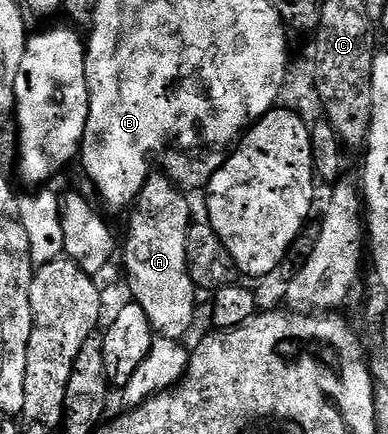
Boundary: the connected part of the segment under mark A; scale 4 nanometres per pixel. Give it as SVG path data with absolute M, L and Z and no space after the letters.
M164 172L150 173L143 184L129 218L129 235L125 238L125 274L129 277L132 301L147 312L147 320L153 326L154 335L163 338L184 339L184 334L193 326L197 314L198 287L194 286L187 268L187 232L191 225L189 202L186 195Z

